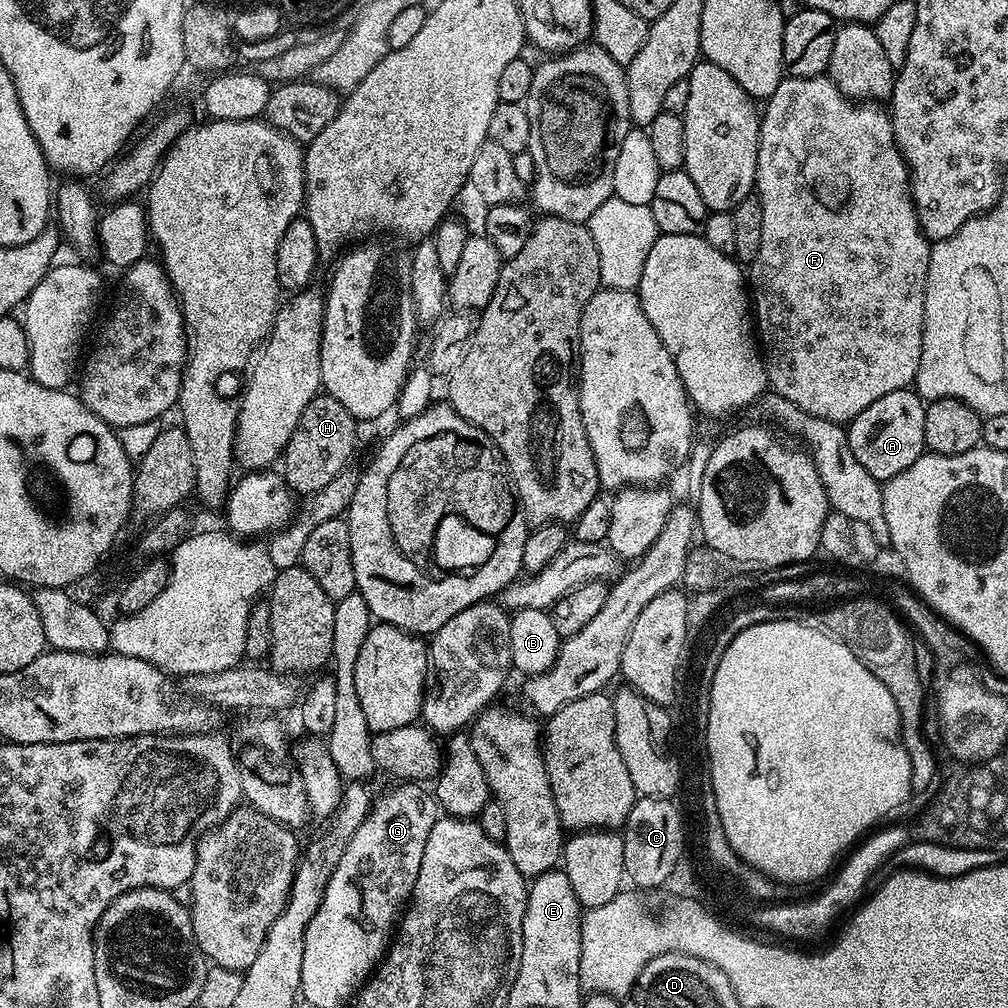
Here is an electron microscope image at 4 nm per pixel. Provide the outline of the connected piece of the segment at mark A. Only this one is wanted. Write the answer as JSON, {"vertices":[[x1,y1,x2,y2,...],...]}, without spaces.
{"vertices":[[911,387,902,390,890,390,890,394,882,394,878,402,866,406,862,414,858,414,847,425,848,445,854,450,854,458,862,466,866,466,866,474,874,479,886,482,902,470,907,470,924,455,924,439,926,438,926,404,920,395]]}

